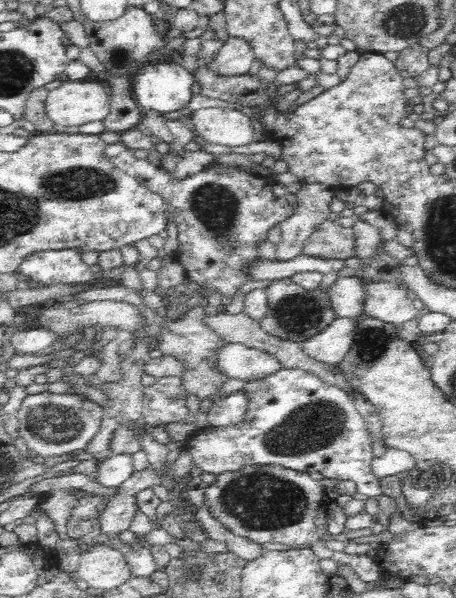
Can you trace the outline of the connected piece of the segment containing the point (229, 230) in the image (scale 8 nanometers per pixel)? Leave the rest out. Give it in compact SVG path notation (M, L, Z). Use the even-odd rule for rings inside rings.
M122 142L107 145L105 155L114 168L119 168L165 198L167 208L173 212L179 227L176 256L185 266L188 281L208 288L208 292L217 291L232 297L248 279L244 273L246 260L258 257L254 242L267 238L270 226L281 224L296 214L293 200L276 198L272 193L273 182L266 181L266 176L256 176L213 162L200 173L172 183L169 181L170 173L147 159L137 159Z

